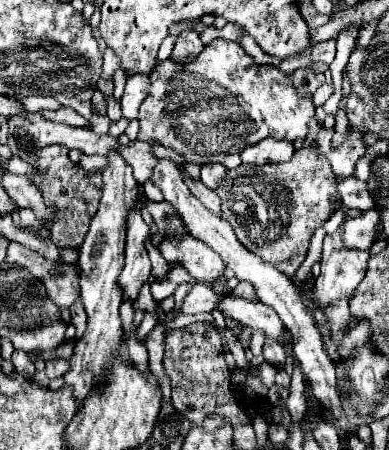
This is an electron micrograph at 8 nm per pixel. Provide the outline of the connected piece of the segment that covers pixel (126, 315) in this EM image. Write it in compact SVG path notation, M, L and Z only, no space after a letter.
M123 303L121 305L121 321L123 321L125 333L133 331L133 313L135 313L135 309L133 309L131 303Z

